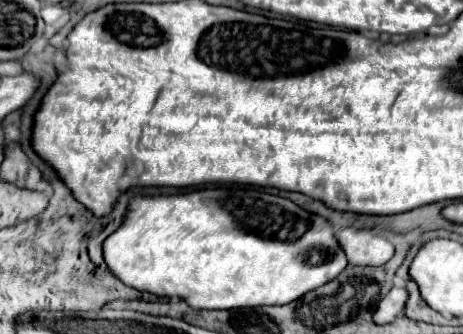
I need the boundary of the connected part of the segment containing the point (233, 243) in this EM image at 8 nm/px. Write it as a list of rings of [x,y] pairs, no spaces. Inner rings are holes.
[[[216,186],[174,196],[134,198],[122,226],[104,242],[104,260],[124,284],[156,296],[180,296],[196,310],[290,304],[306,292],[332,282],[348,266],[328,220],[250,186],[248,190]]]

